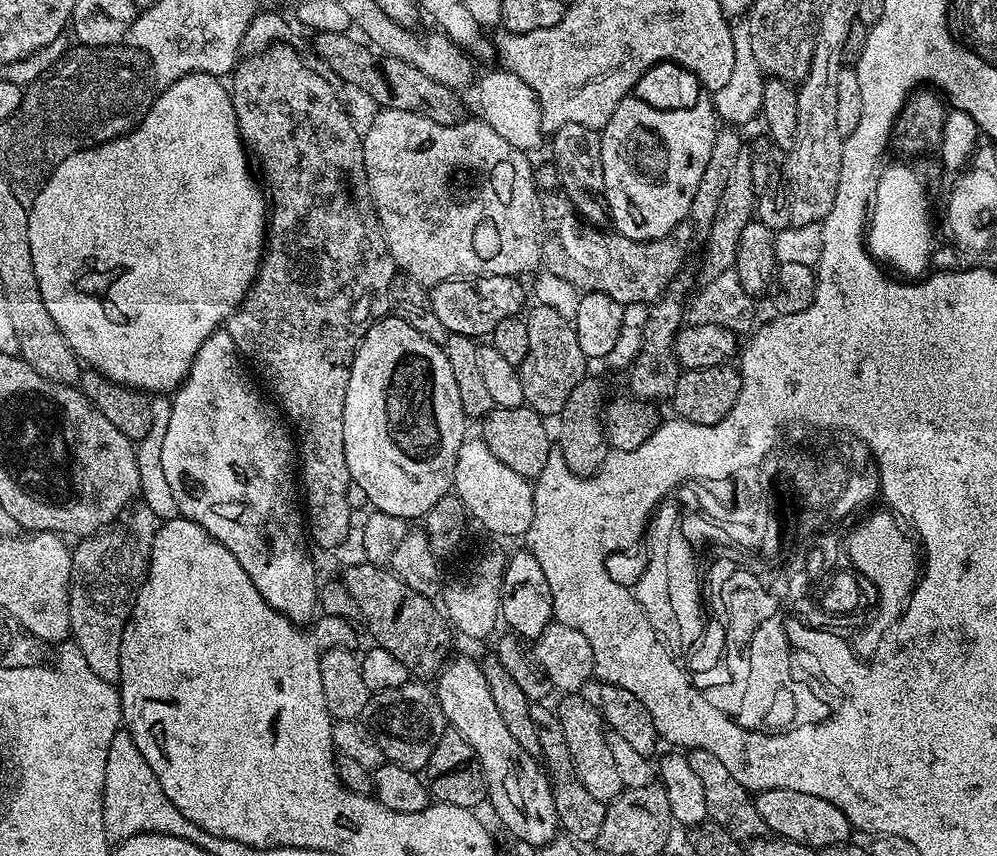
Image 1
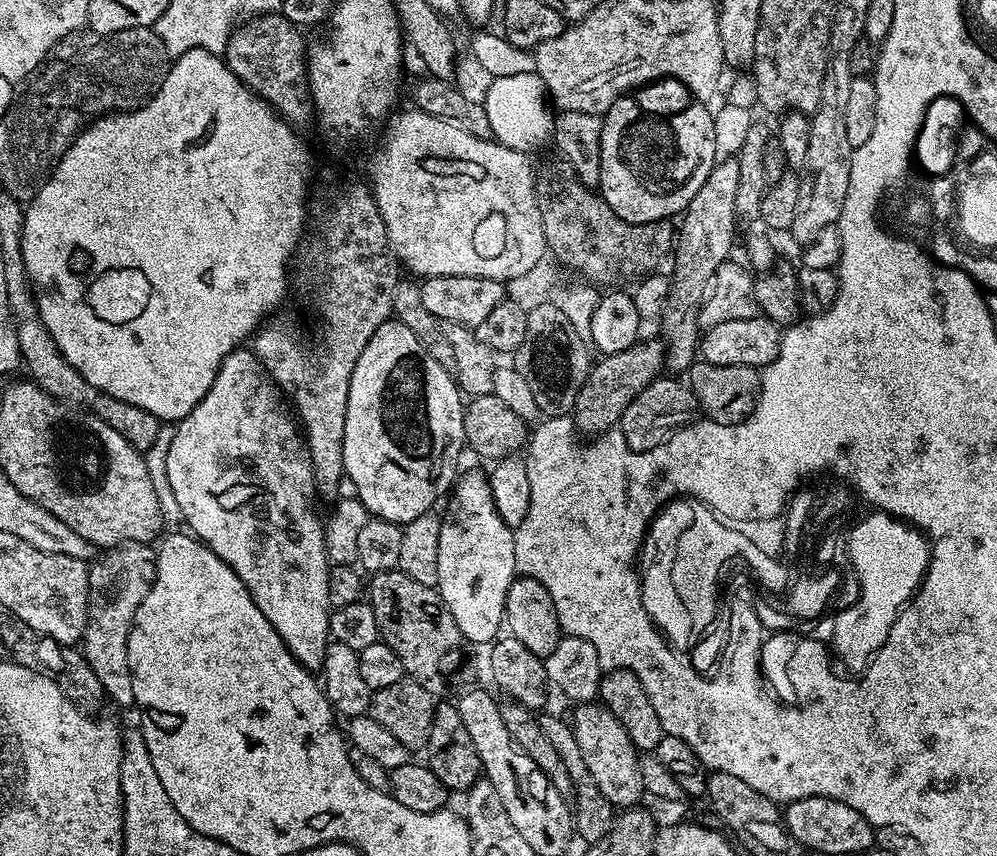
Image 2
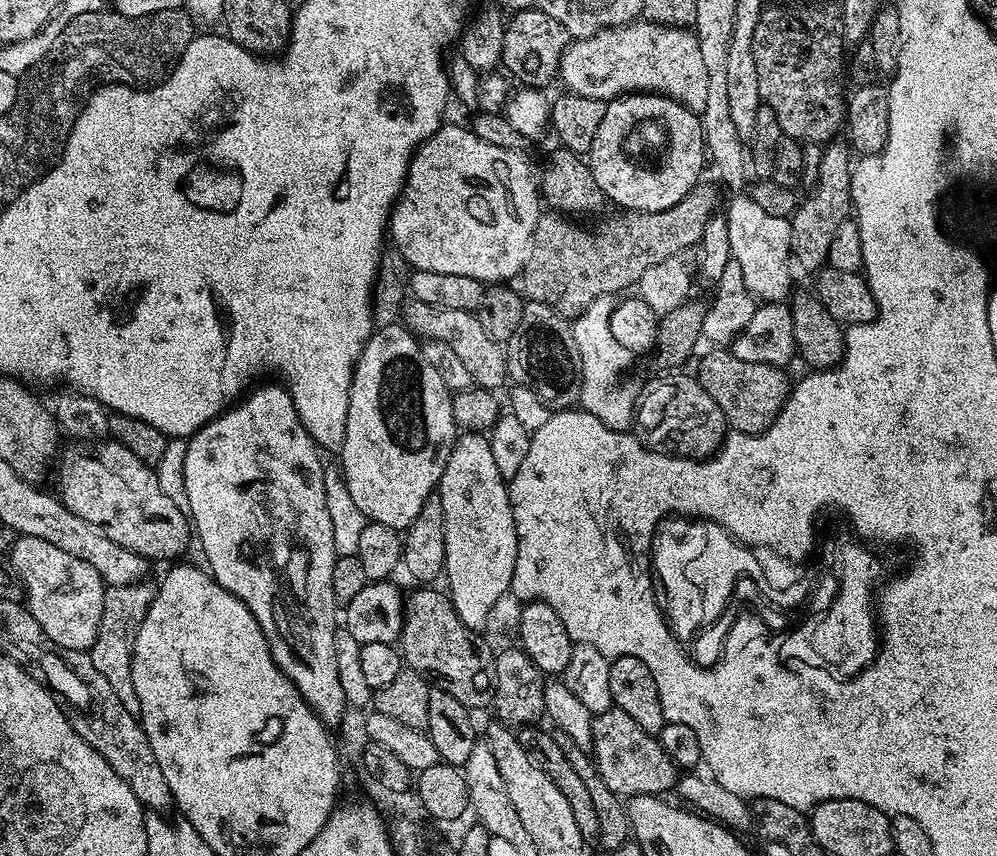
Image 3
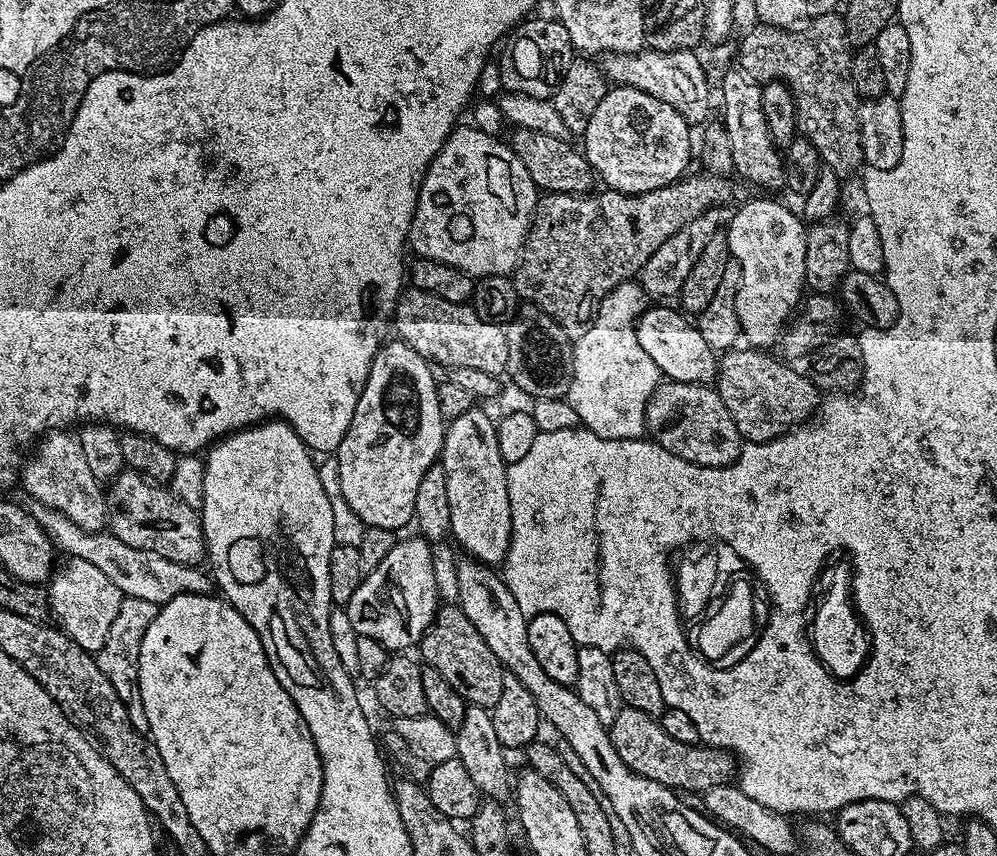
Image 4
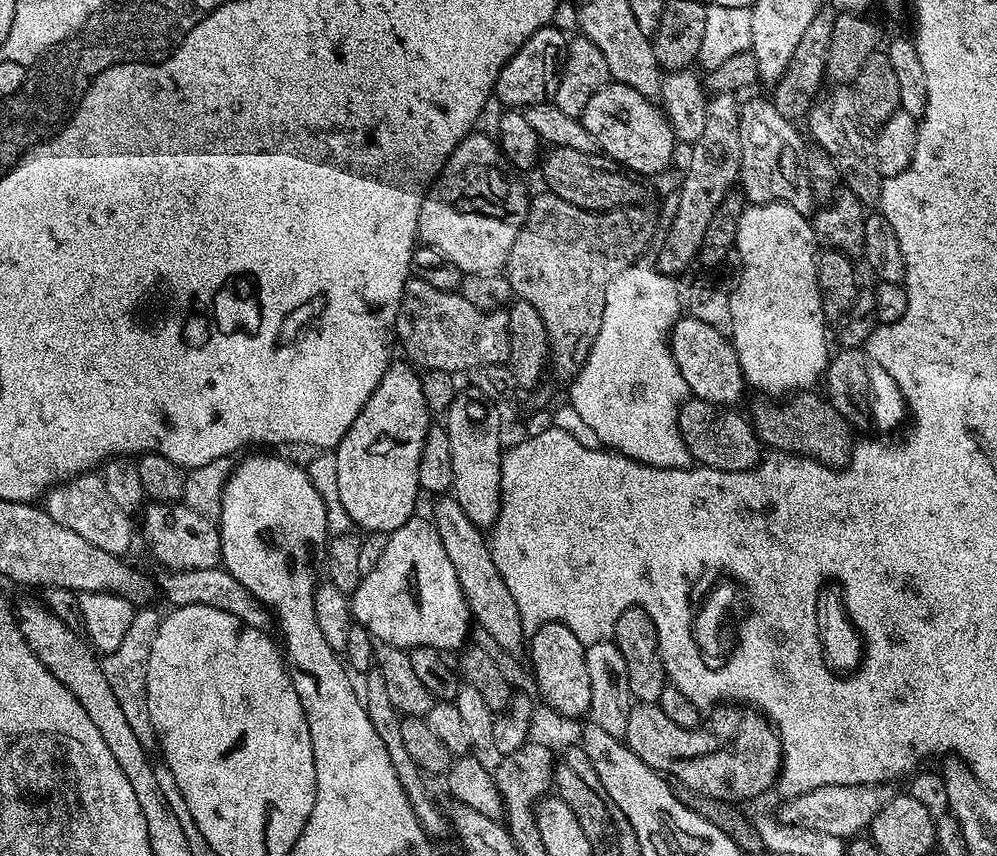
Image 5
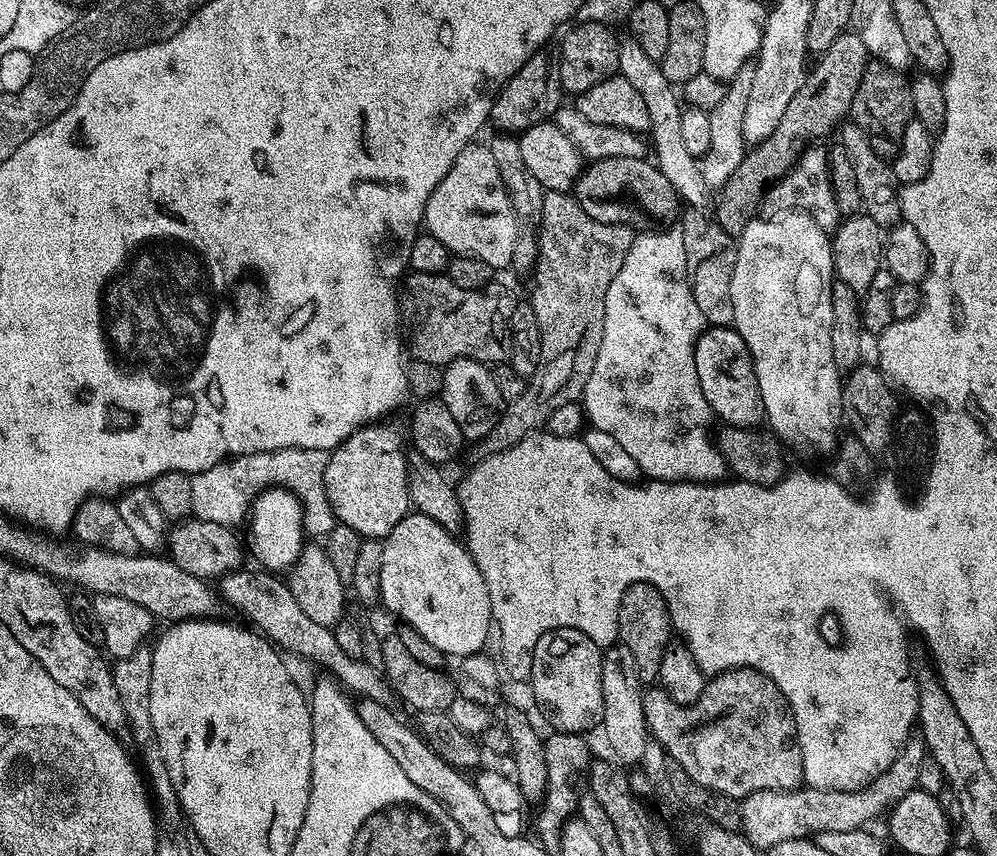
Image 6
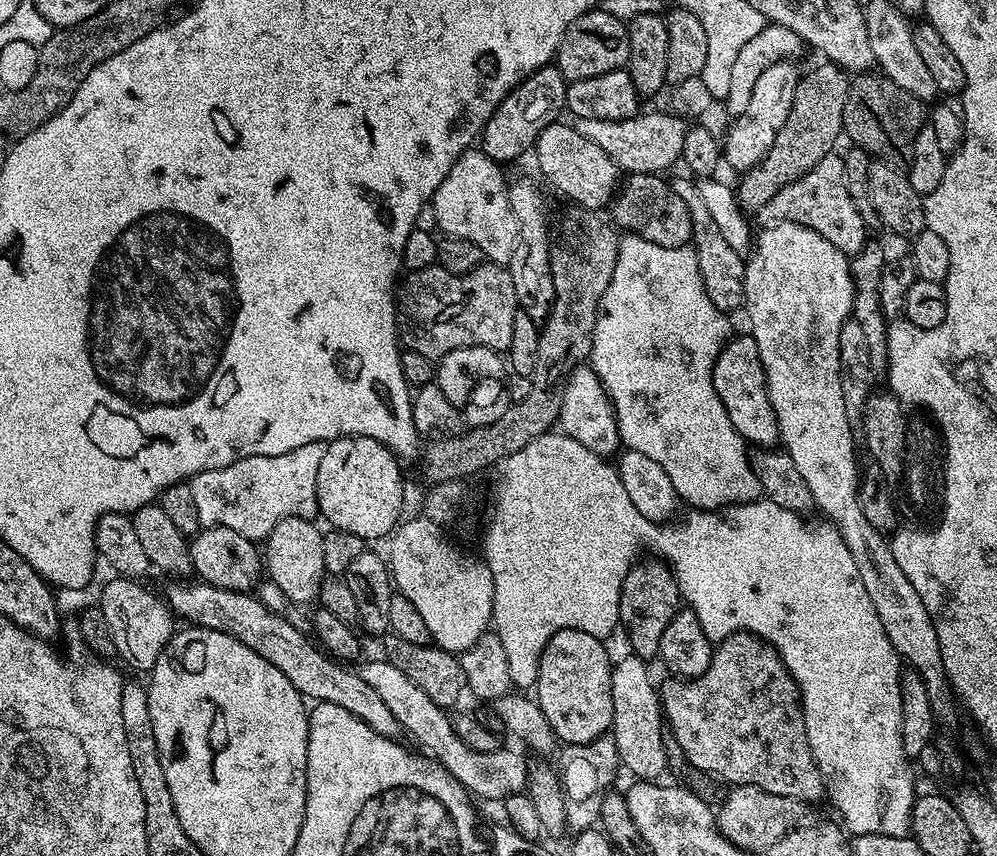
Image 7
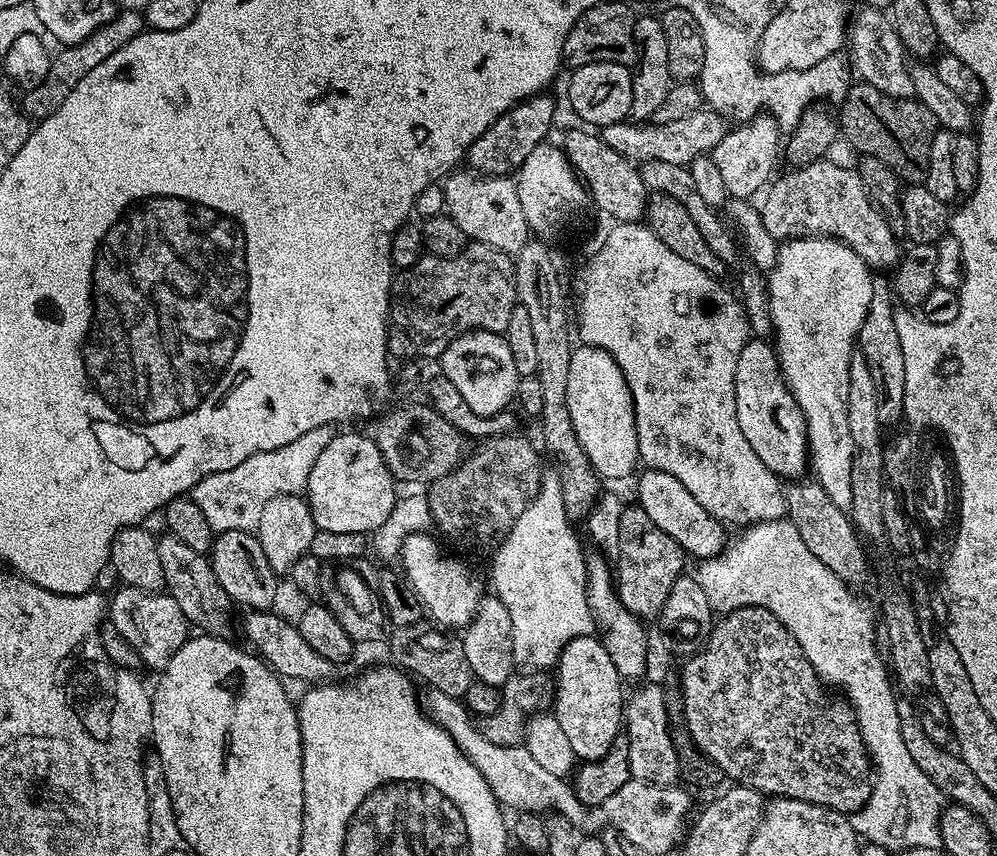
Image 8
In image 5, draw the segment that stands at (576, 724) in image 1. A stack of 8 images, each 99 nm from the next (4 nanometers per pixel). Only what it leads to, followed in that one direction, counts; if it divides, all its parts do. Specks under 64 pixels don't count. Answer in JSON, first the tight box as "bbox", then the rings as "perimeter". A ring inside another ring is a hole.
{"bbox":[622,702,782,800],"perimeter":[[[636,702],[630,710],[630,722],[626,724],[626,734],[622,739],[631,752],[646,762],[646,766],[672,780],[686,782],[690,790],[698,790],[698,794],[706,794],[715,800],[752,800],[762,795],[771,784],[773,787],[780,779],[782,753],[780,738],[774,731],[772,721],[751,706],[720,706],[709,716],[712,717],[709,720],[707,717],[699,728],[683,728],[670,722],[670,718],[662,714],[659,704]]]}

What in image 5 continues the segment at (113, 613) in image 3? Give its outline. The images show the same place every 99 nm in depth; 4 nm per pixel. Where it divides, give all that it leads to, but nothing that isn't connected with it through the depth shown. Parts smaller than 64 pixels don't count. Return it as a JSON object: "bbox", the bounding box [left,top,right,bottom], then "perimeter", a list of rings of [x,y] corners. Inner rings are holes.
{"bbox":[102,606,162,750],"perimeter":[[[140,606],[133,611],[130,630],[126,630],[118,650],[107,653],[102,660],[106,682],[110,682],[110,690],[114,690],[118,706],[122,706],[122,714],[126,714],[130,730],[134,730],[134,738],[138,738],[138,742],[142,742],[142,746],[149,750],[155,749],[158,741],[150,718],[150,706],[146,694],[146,670],[150,658],[150,646],[158,634],[158,626],[162,619],[162,612],[152,607]]]}

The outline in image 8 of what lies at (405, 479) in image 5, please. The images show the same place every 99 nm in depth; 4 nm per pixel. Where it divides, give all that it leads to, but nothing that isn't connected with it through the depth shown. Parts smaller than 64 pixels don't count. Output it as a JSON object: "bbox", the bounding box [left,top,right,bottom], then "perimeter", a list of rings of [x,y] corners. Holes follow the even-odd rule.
{"bbox":[306,431,398,534],"perimeter":[[[341,431],[332,439],[330,446],[326,446],[322,454],[318,454],[314,462],[314,470],[310,470],[306,499],[317,529],[334,530],[338,534],[354,534],[355,532],[372,534],[382,526],[382,522],[386,522],[386,518],[390,518],[398,499],[396,488],[398,489],[397,481],[393,480],[371,435],[364,433],[363,436],[360,432]]]}

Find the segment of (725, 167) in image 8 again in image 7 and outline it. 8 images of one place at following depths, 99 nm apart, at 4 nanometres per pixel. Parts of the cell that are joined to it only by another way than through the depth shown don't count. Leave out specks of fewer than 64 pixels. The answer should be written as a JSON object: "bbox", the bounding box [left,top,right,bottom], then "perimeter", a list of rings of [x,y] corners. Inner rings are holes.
{"bbox":[722,60,802,174],"perimeter":[[[779,60],[774,66],[762,70],[758,82],[754,82],[754,90],[746,102],[746,110],[731,121],[732,129],[728,137],[722,140],[722,160],[725,165],[743,174],[752,169],[762,158],[766,158],[766,150],[774,146],[774,138],[778,138],[778,130],[786,122],[790,114],[790,102],[794,102],[794,90],[798,86],[802,72],[796,69],[797,65],[791,60]]]}

